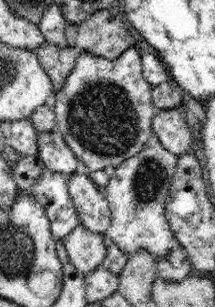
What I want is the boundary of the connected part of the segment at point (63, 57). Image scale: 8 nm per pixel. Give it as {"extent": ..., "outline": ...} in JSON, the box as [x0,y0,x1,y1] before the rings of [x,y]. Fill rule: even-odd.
{"extent":[35,40,82,94],"outline":[[[45,40],[35,51],[39,63],[42,64],[43,69],[51,79],[51,83],[53,83],[53,94],[55,94],[65,84],[67,76],[71,74],[78,56],[82,53],[81,49],[71,46],[59,48]]]}

